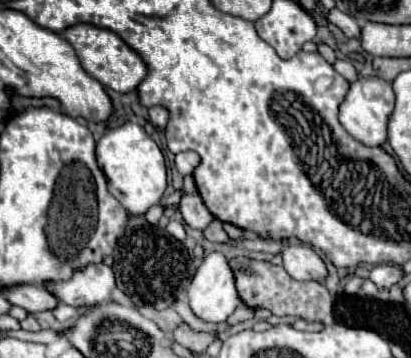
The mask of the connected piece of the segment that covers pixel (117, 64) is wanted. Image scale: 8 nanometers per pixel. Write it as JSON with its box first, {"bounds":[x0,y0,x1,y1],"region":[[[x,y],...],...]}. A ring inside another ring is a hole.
{"bounds":[64,24,146,92],"region":[[[74,24],[64,30],[64,38],[76,50],[82,68],[92,78],[100,80],[106,88],[112,88],[116,92],[130,92],[136,90],[136,86],[146,76],[146,64],[142,62],[142,58],[112,30],[98,28],[94,24]]]}

